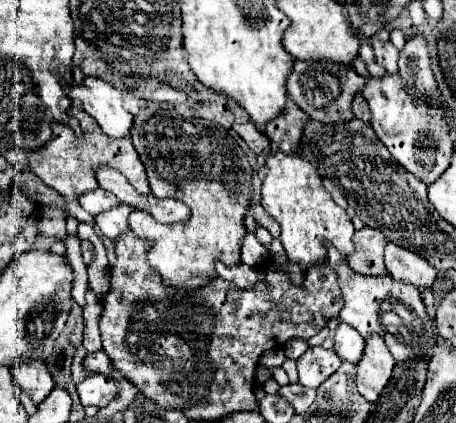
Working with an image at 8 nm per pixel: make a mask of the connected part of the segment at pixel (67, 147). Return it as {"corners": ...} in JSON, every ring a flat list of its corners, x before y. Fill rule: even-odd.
{"corners":[[71,105,71,115,77,117,83,137,75,137,75,133,67,125,57,123,57,127,53,127,53,139,49,139,49,143,45,143,45,147,41,147,41,151,25,151,31,171,45,185,53,187,55,191,59,191,65,197,77,199,85,191,93,191,99,187,97,179,95,179,95,171,101,165,115,167,117,171,131,171,131,173,143,171,143,165,139,161,139,155,137,155,131,139,109,139,109,135,105,135,101,131,101,127,97,127,97,123,89,115,85,115,83,109,77,109,75,105],[133,157,137,157,137,161,139,161,137,169,135,167,131,169]]}

